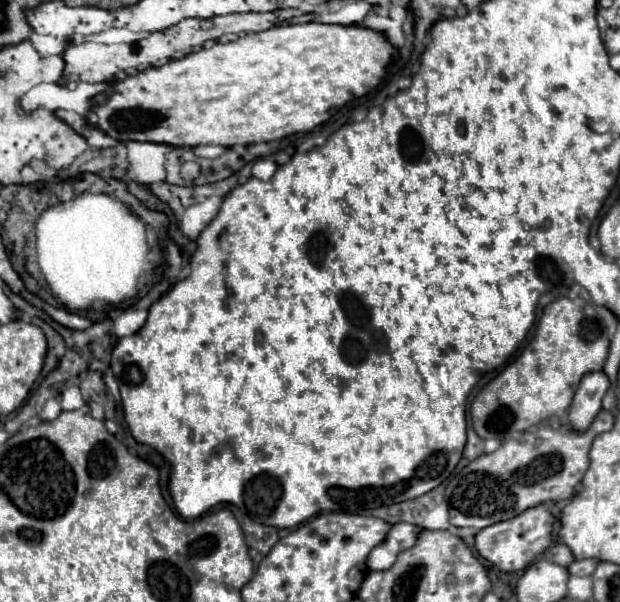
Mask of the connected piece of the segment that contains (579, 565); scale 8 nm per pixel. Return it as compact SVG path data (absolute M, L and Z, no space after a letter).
M575 560L567 570L569 570L569 574L573 574L573 576L591 576L593 574L593 570L597 568L597 564L599 564L599 560Z

